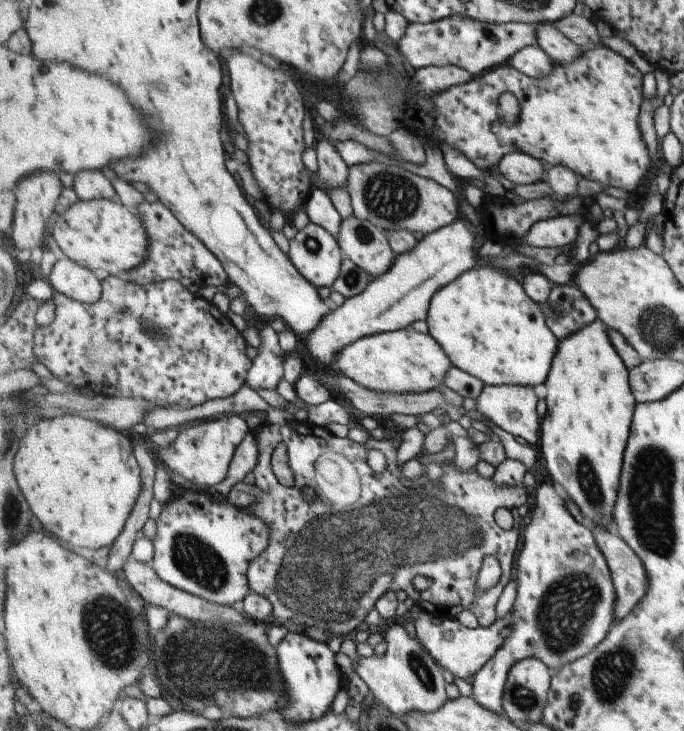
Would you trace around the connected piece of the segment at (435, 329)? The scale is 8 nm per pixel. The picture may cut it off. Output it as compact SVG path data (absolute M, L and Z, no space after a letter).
M480 266L463 273L457 282L444 286L429 313L433 339L448 355L451 363L461 371L480 379L484 385L514 385L535 388L547 382L560 341L547 324L541 305L527 293L524 284L495 266Z

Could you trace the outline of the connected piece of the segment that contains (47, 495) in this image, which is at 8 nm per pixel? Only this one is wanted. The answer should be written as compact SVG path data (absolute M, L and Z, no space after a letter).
M73 415L41 418L25 432L14 466L36 524L73 550L110 547L123 534L141 496L142 472L131 440L117 432L116 427L93 419Z

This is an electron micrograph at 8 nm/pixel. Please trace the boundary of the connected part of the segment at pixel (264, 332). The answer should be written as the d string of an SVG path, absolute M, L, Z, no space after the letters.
M272 324L261 329L262 341L257 347L258 353L252 359L246 385L252 390L267 389L276 391L279 382L284 378L284 353L279 344L278 324Z

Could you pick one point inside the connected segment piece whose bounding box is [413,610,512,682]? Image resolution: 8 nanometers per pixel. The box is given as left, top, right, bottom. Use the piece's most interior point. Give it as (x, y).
(464, 652)

